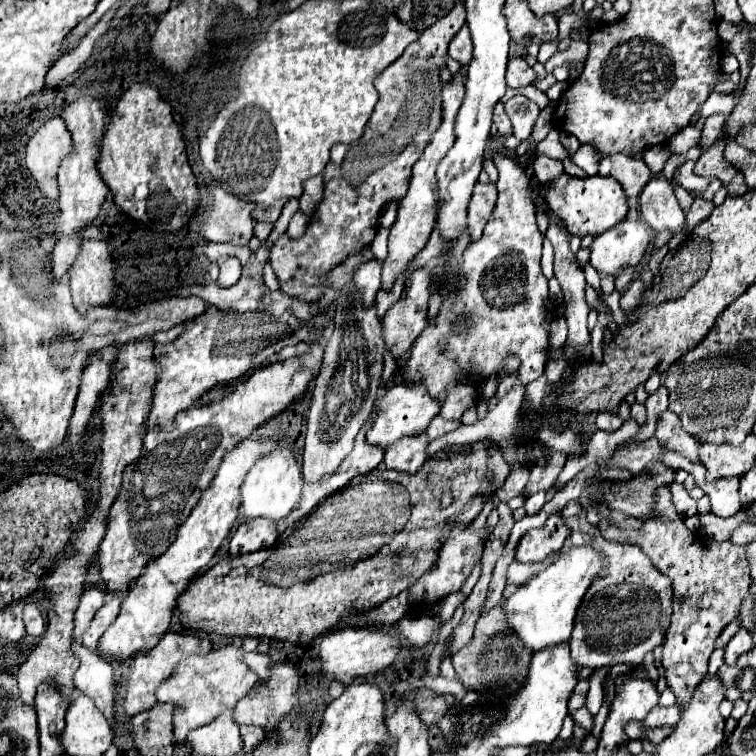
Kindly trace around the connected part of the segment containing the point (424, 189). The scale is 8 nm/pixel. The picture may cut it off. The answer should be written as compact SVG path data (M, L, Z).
M456 72L456 74L452 74L452 80L442 86L442 122L436 128L436 132L432 132L430 142L426 144L422 156L414 164L410 188L408 188L406 196L400 200L396 222L390 228L388 258L384 260L384 268L382 268L382 288L384 290L390 290L390 286L396 280L396 276L426 246L426 242L430 238L430 232L436 226L438 206L440 206L440 200L438 200L438 184L436 184L436 166L448 154L448 150L454 146L454 140L456 140L454 122L456 122L456 114L458 114L458 110L460 110L460 106L464 102L464 92L466 92L464 80L466 80L466 74L464 72Z

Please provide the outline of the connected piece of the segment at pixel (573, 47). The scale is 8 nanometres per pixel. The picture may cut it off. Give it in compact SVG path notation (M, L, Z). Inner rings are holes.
M570 40L570 46L566 50L558 50L544 66L546 70L554 70L558 66L568 66L570 68L570 80L576 80L580 76L582 64L588 56L588 44L582 40ZM578 64L578 70L576 70Z

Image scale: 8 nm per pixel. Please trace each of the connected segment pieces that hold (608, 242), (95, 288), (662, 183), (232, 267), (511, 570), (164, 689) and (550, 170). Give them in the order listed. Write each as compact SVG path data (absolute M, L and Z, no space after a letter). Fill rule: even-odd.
M622 220L614 228L596 236L592 242L590 264L604 274L614 276L626 264L638 264L648 250L654 234L648 224L638 220Z
M84 240L76 260L68 268L68 284L74 306L84 312L90 306L108 306L112 302L112 260L102 240Z
M656 174L656 176L644 186L644 190L642 190L642 194L640 194L640 214L642 214L642 218L644 218L656 232L668 228L668 230L672 230L672 234L676 234L676 232L680 232L680 230L684 228L684 224L686 224L686 216L684 216L684 212L680 210L678 200L676 200L676 196L674 196L672 182L670 182L668 178L664 178L662 174Z
M228 258L220 264L220 276L218 276L218 284L228 288L232 284L238 282L240 278L240 272L242 272L242 266L240 266L240 260L238 258Z
M512 562L508 566L508 584L524 584L530 578L530 564Z
M234 638L230 646L212 650L206 656L190 656L182 660L174 674L168 676L156 690L158 702L174 704L174 744L182 744L186 734L198 726L212 722L224 710L232 710L240 696L248 694L258 676L242 662L242 638Z
M536 156L534 160L534 172L536 172L536 178L540 180L542 186L552 186L554 178L564 174L562 170L562 162L558 160L552 160L552 158L546 158L546 156Z

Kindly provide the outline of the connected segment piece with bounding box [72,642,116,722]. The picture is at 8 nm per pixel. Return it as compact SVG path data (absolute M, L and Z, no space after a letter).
M74 642L72 652L80 660L80 668L74 674L76 688L92 698L94 704L106 714L106 718L114 722L114 668L84 644Z

